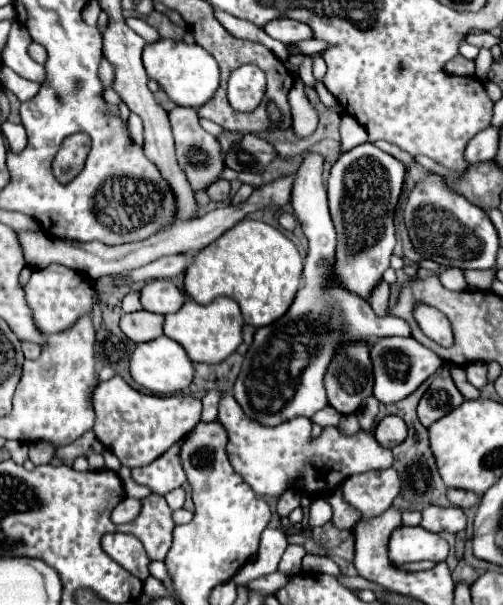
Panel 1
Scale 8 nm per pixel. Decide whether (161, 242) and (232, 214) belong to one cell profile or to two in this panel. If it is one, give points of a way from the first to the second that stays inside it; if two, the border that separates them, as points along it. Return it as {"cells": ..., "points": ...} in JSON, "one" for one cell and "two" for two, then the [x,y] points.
{"cells":"one","points":[[198,228]]}

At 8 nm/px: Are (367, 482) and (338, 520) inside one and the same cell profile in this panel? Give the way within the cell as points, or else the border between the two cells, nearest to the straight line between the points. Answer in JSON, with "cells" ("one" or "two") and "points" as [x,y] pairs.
{"cells":"two","points":[[341,488],[342,497],[344,498],[344,501],[347,501],[358,513],[360,513],[361,517],[359,522]]}

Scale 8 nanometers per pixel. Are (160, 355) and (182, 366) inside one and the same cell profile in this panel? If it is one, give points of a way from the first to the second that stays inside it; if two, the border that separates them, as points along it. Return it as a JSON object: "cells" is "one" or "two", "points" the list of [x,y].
{"cells":"one","points":[[171,359]]}

